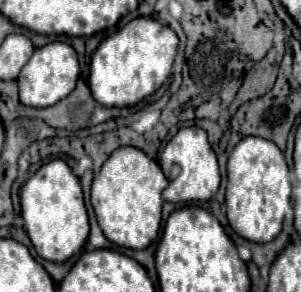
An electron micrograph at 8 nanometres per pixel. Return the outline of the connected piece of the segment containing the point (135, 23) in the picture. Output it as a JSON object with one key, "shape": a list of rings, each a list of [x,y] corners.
{"shape":[[[135,17],[117,33],[109,35],[91,57],[89,85],[97,93],[101,105],[135,105],[143,97],[157,91],[169,77],[177,53],[179,37],[175,31],[153,17]]]}

